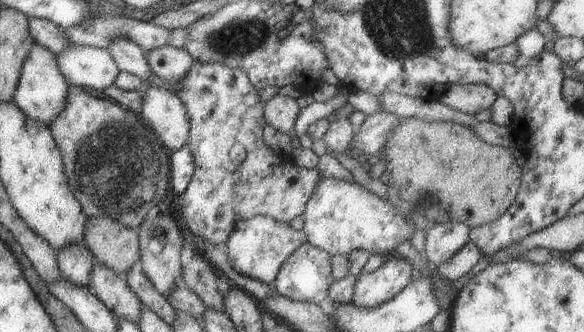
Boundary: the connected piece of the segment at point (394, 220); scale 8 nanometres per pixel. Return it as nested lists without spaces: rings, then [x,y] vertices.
[[[320,175],[313,187],[312,194],[308,197],[302,215],[306,241],[312,246],[325,250],[330,255],[347,255],[352,249],[366,250],[370,254],[390,252],[400,242],[409,240],[412,235],[412,228],[406,222],[411,217],[404,212],[404,207],[398,209],[392,206],[390,201],[378,198],[372,191],[354,182],[352,178],[339,181],[334,176]]]

